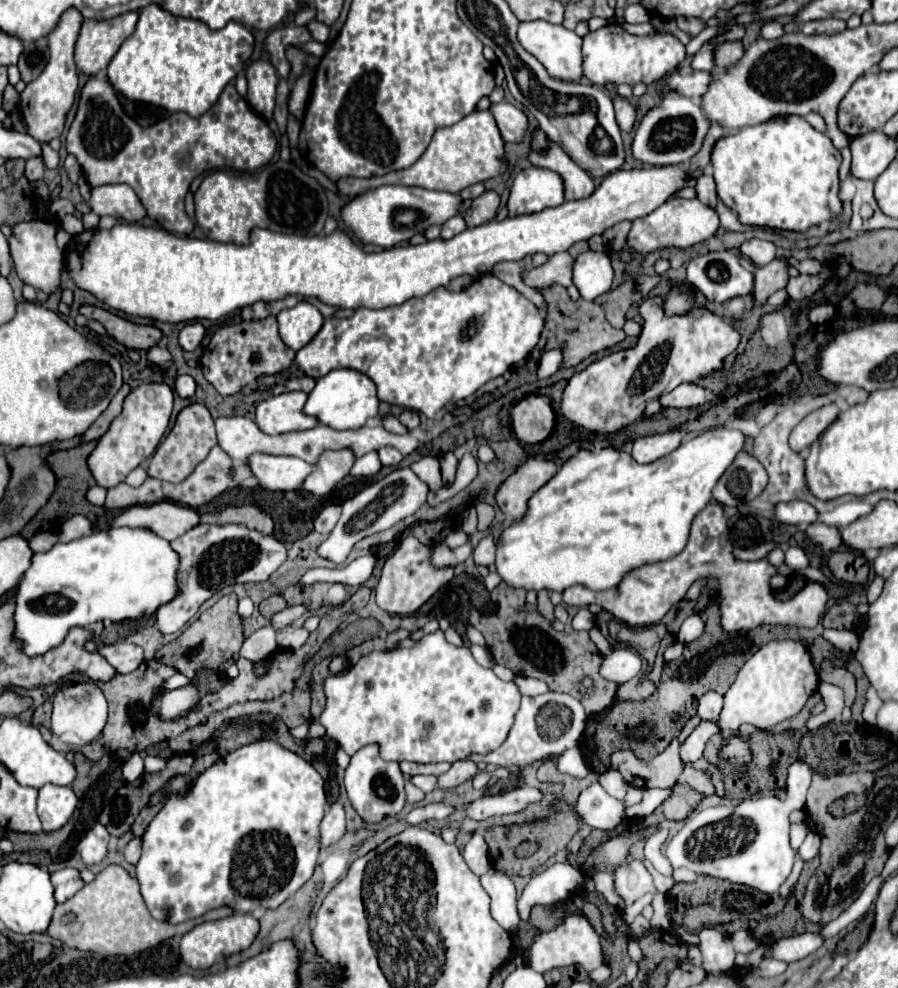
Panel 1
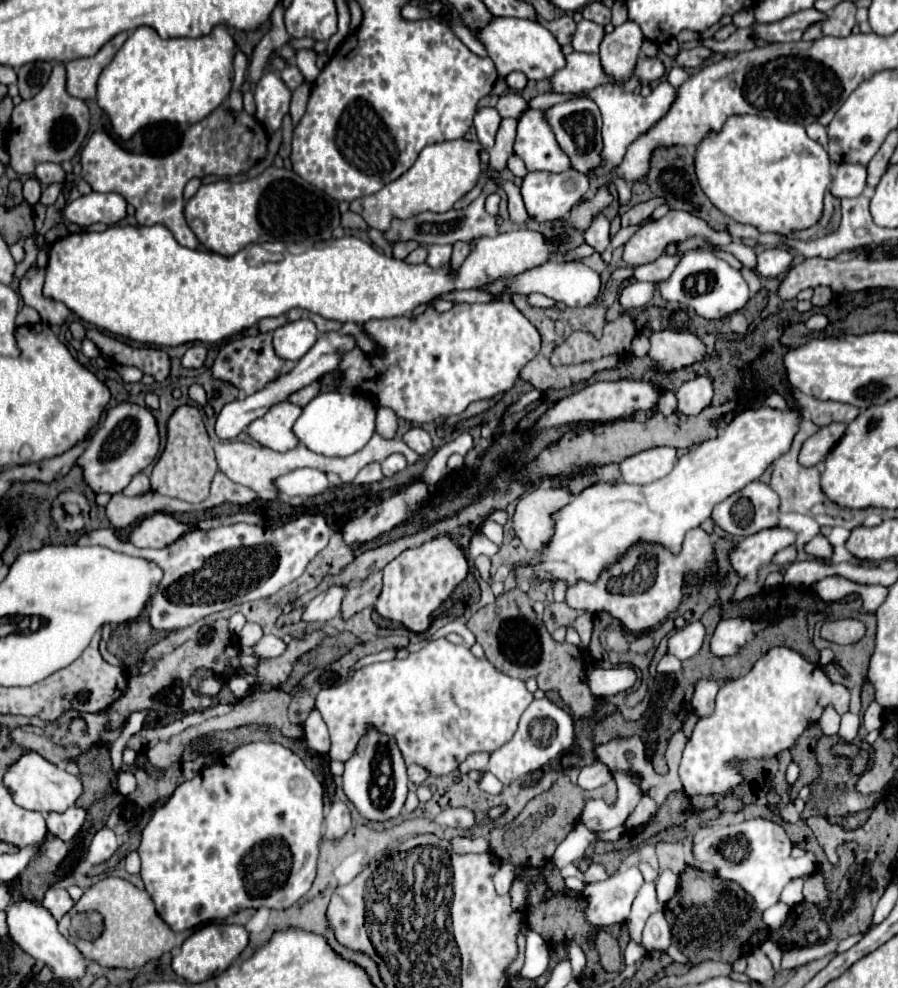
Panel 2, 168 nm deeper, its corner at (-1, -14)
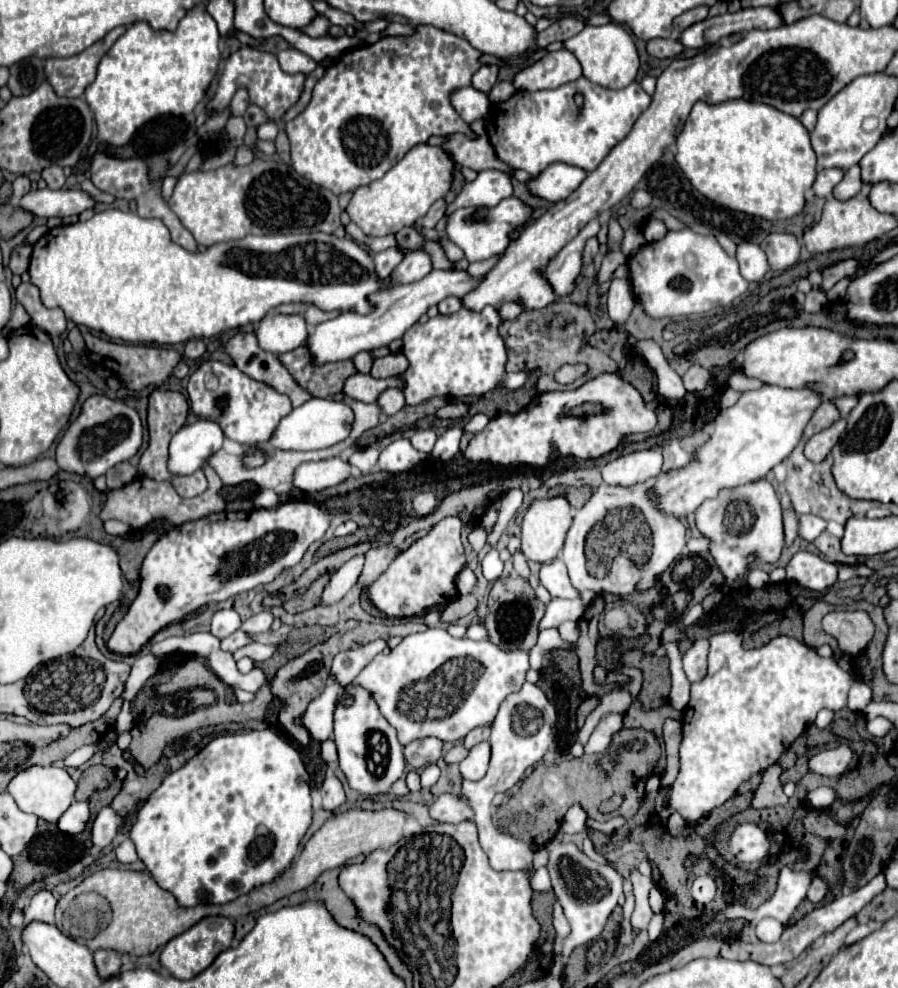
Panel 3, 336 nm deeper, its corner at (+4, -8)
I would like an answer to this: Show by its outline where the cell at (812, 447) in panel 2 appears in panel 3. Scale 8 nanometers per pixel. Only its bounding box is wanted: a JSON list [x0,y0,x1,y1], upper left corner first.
[805,418,847,462]

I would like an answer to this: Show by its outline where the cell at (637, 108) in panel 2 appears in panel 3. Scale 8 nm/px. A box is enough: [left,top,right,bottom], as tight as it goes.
[485,78,651,176]

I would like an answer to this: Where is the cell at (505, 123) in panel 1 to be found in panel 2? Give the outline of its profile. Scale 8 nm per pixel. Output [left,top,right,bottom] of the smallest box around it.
[474,108,500,148]

